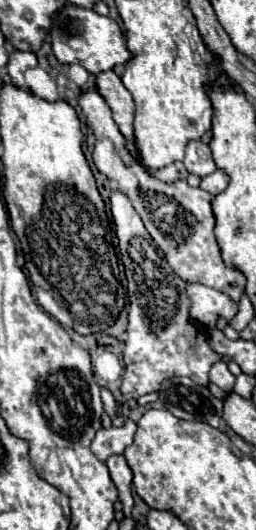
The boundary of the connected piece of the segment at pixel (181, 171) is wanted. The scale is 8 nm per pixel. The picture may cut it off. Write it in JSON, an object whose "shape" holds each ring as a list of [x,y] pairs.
{"shape":[[[176,162],[176,164],[170,164],[166,168],[162,168],[160,172],[152,172],[152,176],[164,180],[164,182],[176,182],[176,180],[186,180],[188,178],[188,170],[184,168],[182,162]]]}

